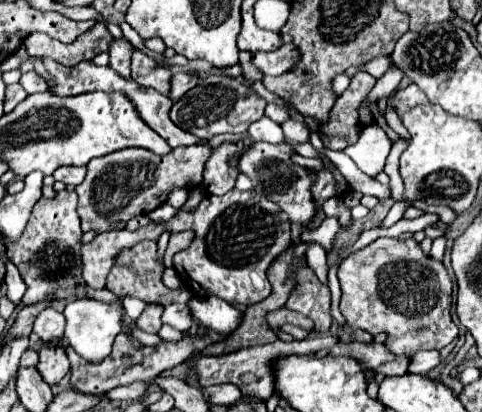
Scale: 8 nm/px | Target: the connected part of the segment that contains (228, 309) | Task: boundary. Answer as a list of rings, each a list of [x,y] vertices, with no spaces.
[[[209,296],[209,298],[193,298],[189,302],[193,318],[197,318],[203,326],[211,328],[213,332],[231,334],[241,322],[243,312],[237,310],[231,304],[225,304],[225,300]]]

